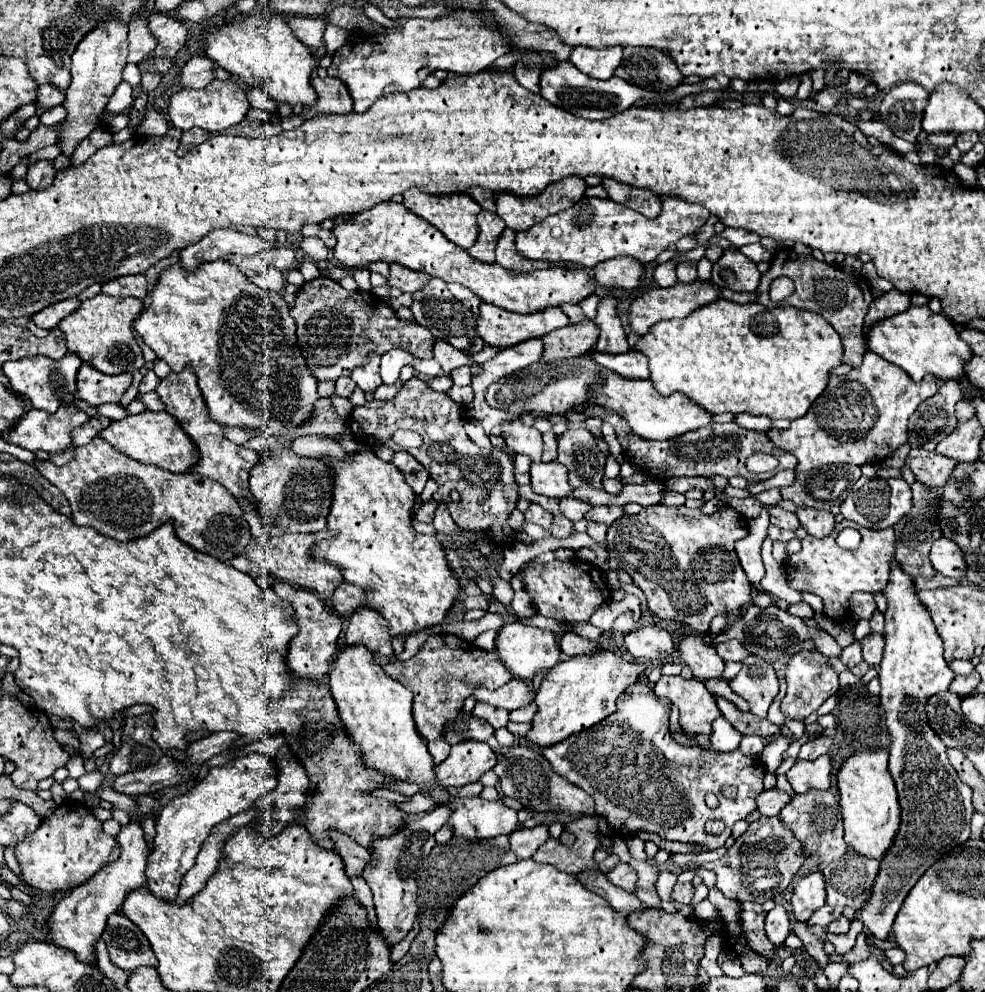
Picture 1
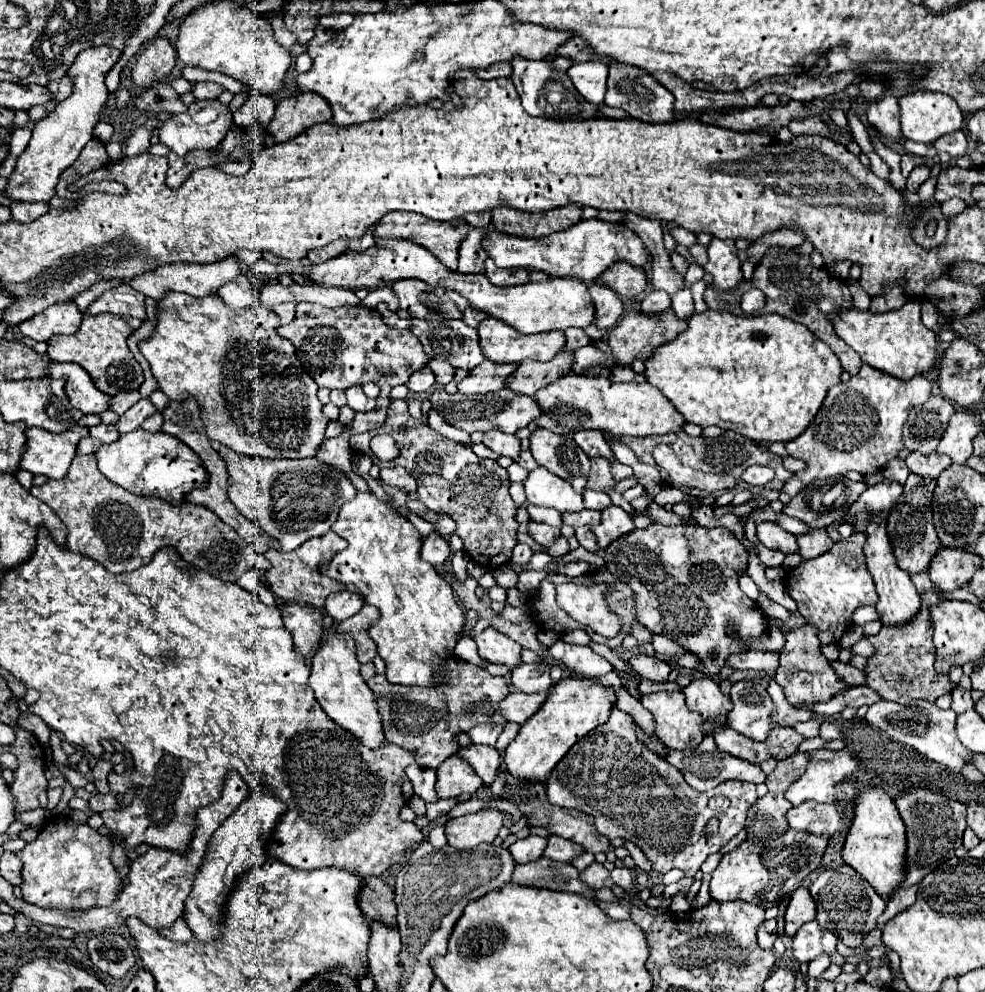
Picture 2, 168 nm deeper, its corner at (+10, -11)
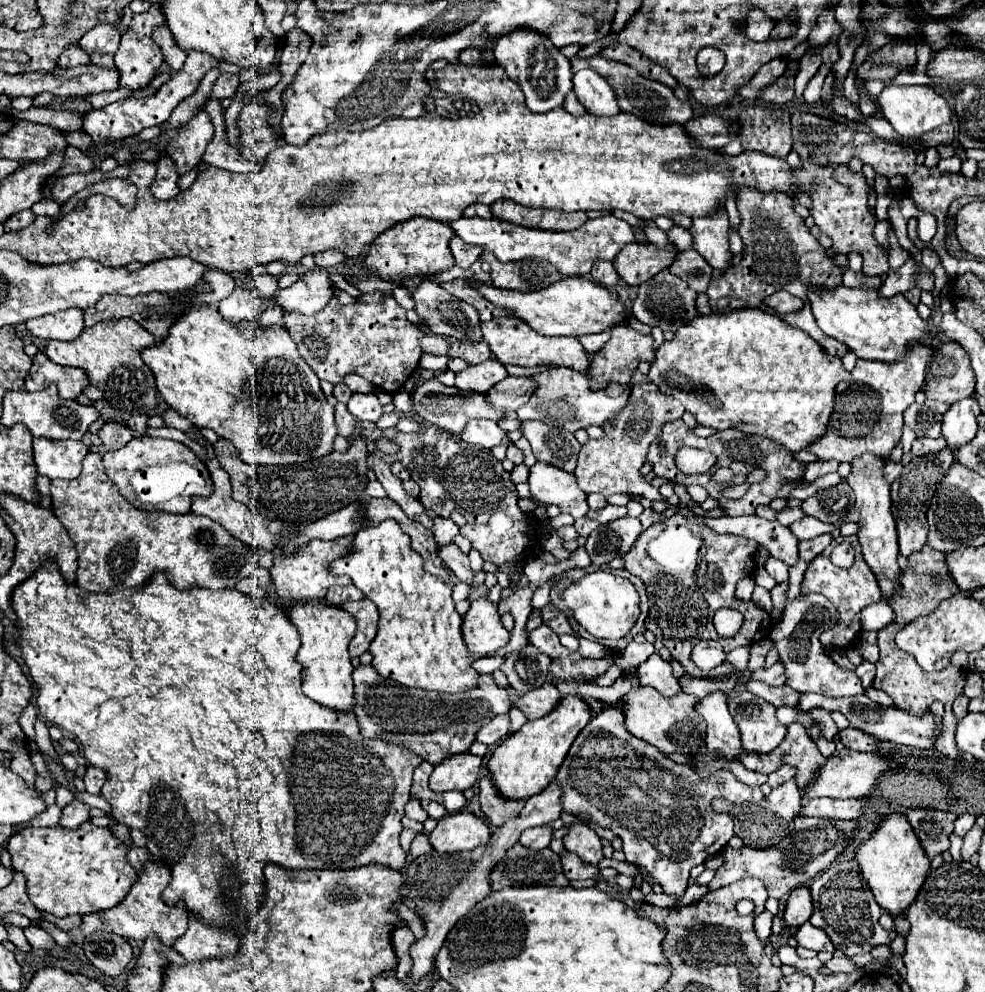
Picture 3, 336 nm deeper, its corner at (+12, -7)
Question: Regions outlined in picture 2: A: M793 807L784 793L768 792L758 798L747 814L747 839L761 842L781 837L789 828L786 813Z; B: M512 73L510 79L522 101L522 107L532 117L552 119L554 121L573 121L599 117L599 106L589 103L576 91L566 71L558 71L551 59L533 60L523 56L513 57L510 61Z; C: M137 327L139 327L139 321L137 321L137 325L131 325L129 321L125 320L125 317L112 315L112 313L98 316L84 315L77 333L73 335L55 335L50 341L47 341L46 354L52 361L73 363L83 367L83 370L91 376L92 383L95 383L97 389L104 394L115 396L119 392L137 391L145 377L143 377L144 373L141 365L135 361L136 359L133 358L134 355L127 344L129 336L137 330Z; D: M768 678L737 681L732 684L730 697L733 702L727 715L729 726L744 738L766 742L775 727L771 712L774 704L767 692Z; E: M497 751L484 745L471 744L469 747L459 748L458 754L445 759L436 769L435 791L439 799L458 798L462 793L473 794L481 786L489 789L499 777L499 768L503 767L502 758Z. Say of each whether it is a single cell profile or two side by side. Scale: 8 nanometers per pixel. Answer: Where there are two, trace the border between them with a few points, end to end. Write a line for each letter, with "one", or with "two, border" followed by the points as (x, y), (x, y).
A: one
B: one
C: one
D: one
E: two, border (458, 754), (472, 767), (483, 785)

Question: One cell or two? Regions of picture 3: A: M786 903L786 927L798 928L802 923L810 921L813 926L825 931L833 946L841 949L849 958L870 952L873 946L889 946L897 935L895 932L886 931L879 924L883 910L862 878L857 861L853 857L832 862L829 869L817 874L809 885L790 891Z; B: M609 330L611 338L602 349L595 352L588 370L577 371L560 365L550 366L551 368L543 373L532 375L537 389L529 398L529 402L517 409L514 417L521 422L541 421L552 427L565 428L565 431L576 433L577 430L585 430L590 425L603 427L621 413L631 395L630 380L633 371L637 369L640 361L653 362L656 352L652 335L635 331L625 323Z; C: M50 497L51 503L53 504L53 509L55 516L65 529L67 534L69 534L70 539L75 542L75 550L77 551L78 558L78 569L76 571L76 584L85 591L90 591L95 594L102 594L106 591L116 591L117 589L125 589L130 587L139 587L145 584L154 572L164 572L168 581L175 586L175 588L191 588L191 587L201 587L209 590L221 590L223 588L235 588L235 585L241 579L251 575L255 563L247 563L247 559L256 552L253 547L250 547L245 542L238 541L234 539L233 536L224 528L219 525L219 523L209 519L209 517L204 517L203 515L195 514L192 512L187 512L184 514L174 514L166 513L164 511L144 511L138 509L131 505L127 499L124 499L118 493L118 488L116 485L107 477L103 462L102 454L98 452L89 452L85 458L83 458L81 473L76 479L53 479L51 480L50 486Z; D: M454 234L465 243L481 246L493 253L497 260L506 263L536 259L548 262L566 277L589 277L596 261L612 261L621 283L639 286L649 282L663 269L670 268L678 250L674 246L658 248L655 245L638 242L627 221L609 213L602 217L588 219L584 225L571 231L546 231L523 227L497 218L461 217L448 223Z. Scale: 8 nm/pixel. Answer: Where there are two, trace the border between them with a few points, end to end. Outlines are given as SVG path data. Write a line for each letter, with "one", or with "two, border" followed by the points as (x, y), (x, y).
A: two, border (808, 885), (807, 888), (811, 898), (809, 920)
B: two, border (589, 369), (590, 378), (588, 382), (592, 387), (601, 388), (610, 381), (629, 385)
C: one
D: two, border (637, 241), (627, 244), (612, 260)

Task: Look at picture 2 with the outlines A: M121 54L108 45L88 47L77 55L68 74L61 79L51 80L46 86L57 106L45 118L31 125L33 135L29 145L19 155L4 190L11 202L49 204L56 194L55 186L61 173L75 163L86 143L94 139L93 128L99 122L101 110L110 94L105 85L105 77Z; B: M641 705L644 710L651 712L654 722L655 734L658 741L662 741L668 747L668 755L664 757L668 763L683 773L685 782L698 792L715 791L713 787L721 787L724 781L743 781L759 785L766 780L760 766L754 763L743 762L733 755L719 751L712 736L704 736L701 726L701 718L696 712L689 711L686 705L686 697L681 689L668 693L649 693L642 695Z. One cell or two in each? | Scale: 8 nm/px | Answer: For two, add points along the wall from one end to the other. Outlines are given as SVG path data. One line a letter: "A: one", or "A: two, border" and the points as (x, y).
A: two, border (68, 73), (73, 79), (72, 91), (66, 98), (57, 102)
B: two, border (704, 736), (693, 749), (668, 750)

